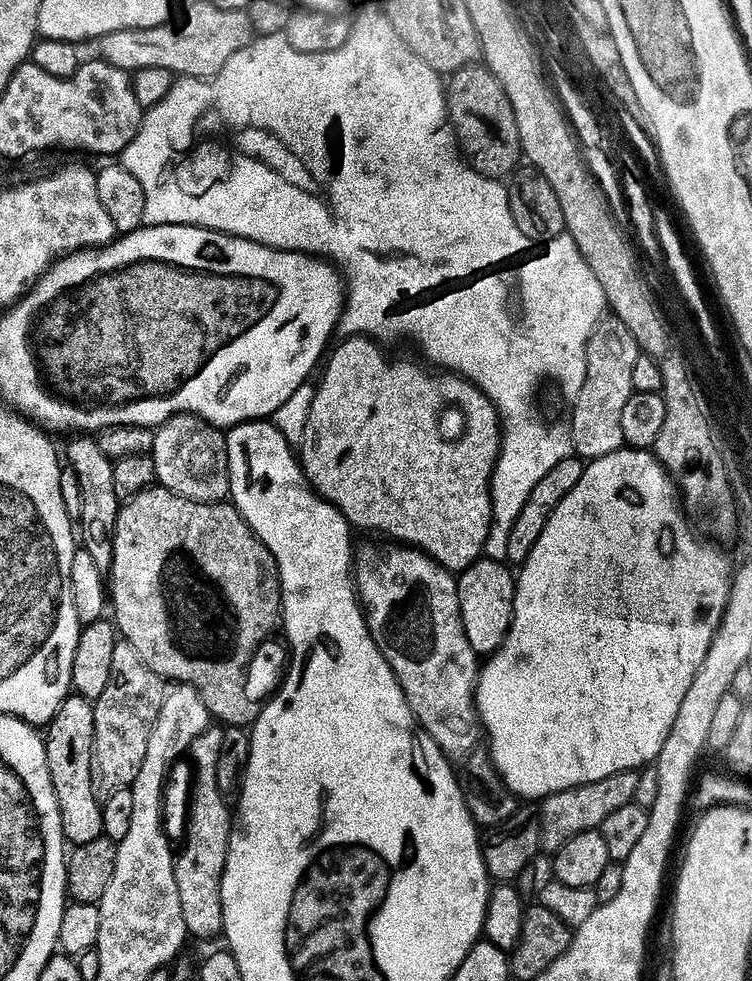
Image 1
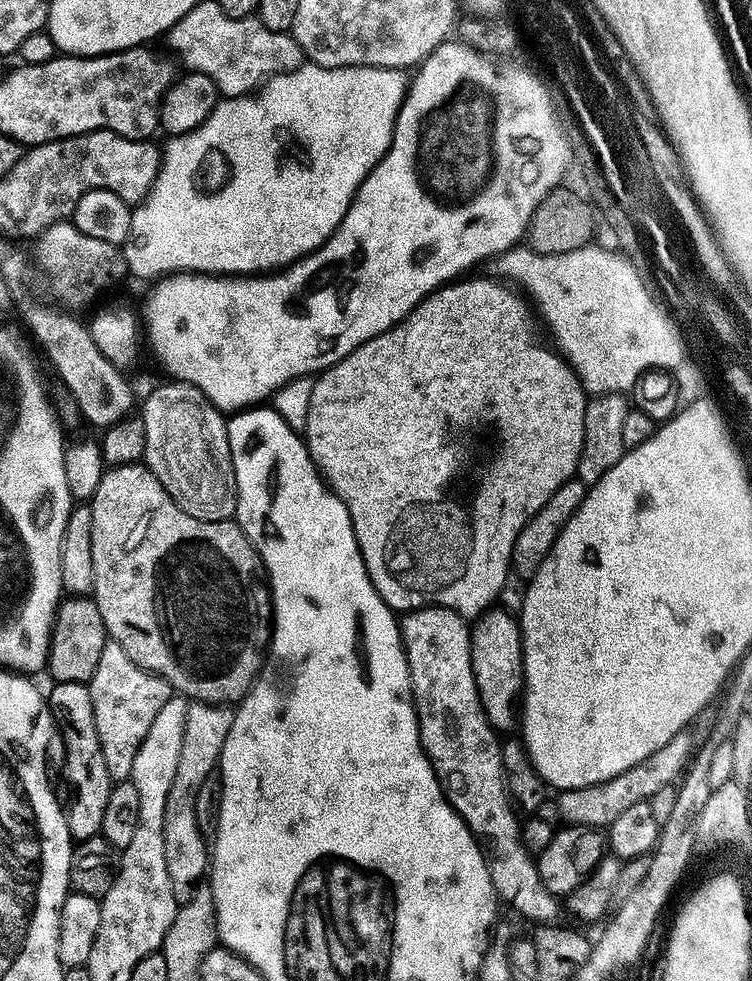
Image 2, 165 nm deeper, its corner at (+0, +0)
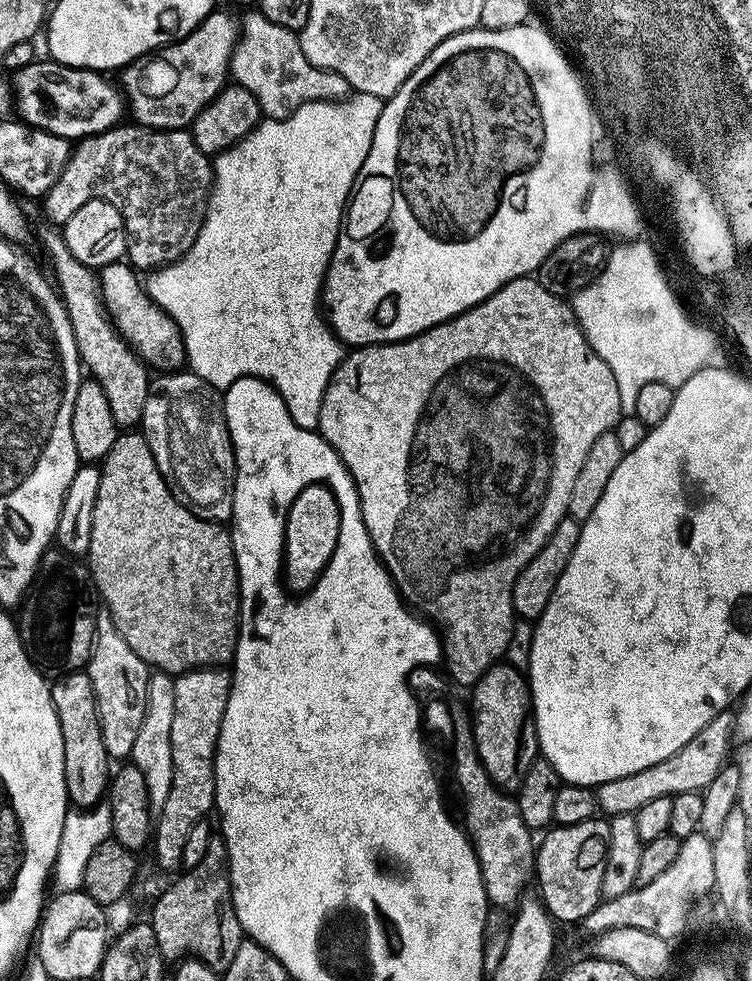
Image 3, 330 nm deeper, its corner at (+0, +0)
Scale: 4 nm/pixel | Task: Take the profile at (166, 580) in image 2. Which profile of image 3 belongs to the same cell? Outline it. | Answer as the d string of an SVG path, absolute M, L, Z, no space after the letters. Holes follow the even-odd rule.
M121 435L112 453L102 462L98 502L94 510L94 526L86 560L90 565L90 576L94 581L95 591L98 596L98 591L100 591L100 596L104 599L109 614L112 615L111 623L128 643L130 650L134 650L134 654L138 654L138 658L146 661L149 669L165 672L168 676L175 678L185 676L187 672L199 672L202 668L218 668L233 663L236 643L240 637L240 574L236 571L236 552L232 546L229 529L216 522L199 520L195 514L176 501L176 497L165 484L164 475L158 470L156 459L152 456L148 441L144 439L143 435Z

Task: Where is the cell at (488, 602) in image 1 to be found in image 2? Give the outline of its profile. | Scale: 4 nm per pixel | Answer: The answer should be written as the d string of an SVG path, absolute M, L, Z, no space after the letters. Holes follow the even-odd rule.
M496 606L485 612L471 625L472 665L474 678L478 682L480 701L486 718L497 733L512 734L517 731L522 716L518 711L518 701L526 687L524 683L524 633L522 624L513 613Z

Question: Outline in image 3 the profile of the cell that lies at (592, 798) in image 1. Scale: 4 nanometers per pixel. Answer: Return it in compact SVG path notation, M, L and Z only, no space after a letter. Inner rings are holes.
M722 714L694 738L674 758L666 758L666 762L658 762L658 766L650 766L650 770L642 770L642 774L630 774L630 778L618 778L618 782L606 782L595 789L596 803L605 817L635 816L642 806L655 802L658 798L675 798L682 794L704 794L711 783L729 763L728 747L734 744L734 720L731 715Z

